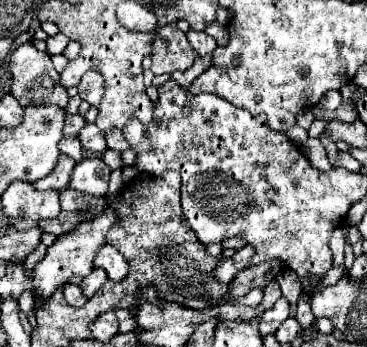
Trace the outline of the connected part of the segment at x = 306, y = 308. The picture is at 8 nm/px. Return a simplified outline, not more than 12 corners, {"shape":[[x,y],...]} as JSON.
{"shape":[[307,300],[297,304],[297,316],[301,328],[313,326],[311,304]]}

